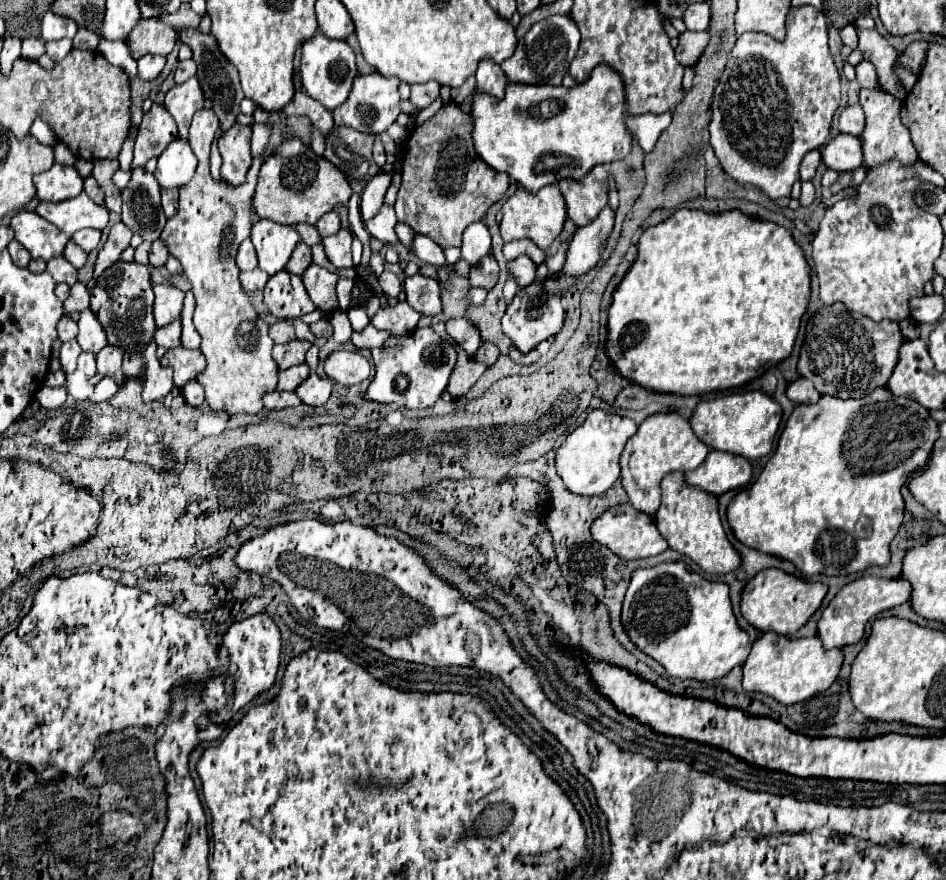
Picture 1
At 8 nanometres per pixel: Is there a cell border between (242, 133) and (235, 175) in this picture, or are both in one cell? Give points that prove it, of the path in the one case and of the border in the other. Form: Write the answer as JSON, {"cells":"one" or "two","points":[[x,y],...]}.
{"cells":"one","points":[[238,163]]}

